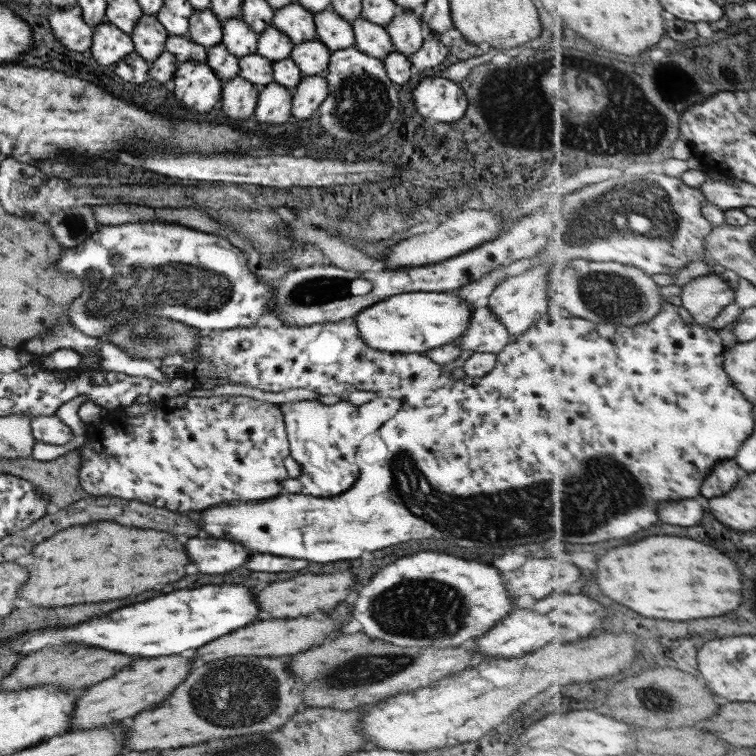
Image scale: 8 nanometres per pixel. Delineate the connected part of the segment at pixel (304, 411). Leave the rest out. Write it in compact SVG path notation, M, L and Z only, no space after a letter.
M344 397L324 401L289 401L281 404L279 407L290 456L300 466L300 474L297 477L287 477L284 480L284 491L331 498L349 490L357 480L356 450L360 441L393 417L399 406L399 399L388 397L373 397L359 406L351 404Z

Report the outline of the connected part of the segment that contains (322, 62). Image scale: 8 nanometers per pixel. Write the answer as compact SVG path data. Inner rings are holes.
M317 38L295 44L290 50L290 58L302 76L325 74L329 65L329 55L330 51Z

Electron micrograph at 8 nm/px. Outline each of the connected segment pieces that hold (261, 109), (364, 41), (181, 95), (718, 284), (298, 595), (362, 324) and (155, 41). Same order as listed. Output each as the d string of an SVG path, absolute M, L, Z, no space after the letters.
M275 82L263 86L258 92L253 118L265 124L285 124L290 121L292 91Z
M355 18L351 23L353 30L355 49L359 52L367 54L367 56L373 56L377 60L385 58L386 54L393 52L393 43L389 40L385 28L377 26L377 24L371 24L363 18Z
M205 63L177 64L172 80L173 96L187 110L203 114L220 101L222 83Z
M713 273L686 284L680 298L695 323L703 325L717 318L725 306L733 303L735 289L728 286L727 279Z
M347 572L319 574L319 576L303 574L285 582L273 582L265 586L263 590L255 592L255 600L257 600L259 612L267 612L269 618L297 618L297 616L305 616L317 610L333 608L339 600L343 600L351 592L351 586L353 586L353 580L351 576L347 576Z
M406 292L379 300L351 318L368 348L385 353L420 353L457 342L469 323L472 306L452 292Z
M142 14L130 34L133 51L136 51L147 64L153 63L164 51L163 45L167 37L167 31L157 22L156 14Z

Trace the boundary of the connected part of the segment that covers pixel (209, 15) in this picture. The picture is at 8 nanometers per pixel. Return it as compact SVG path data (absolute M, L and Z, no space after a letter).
M210 9L193 10L189 16L188 38L205 50L213 48L222 39L222 23Z

